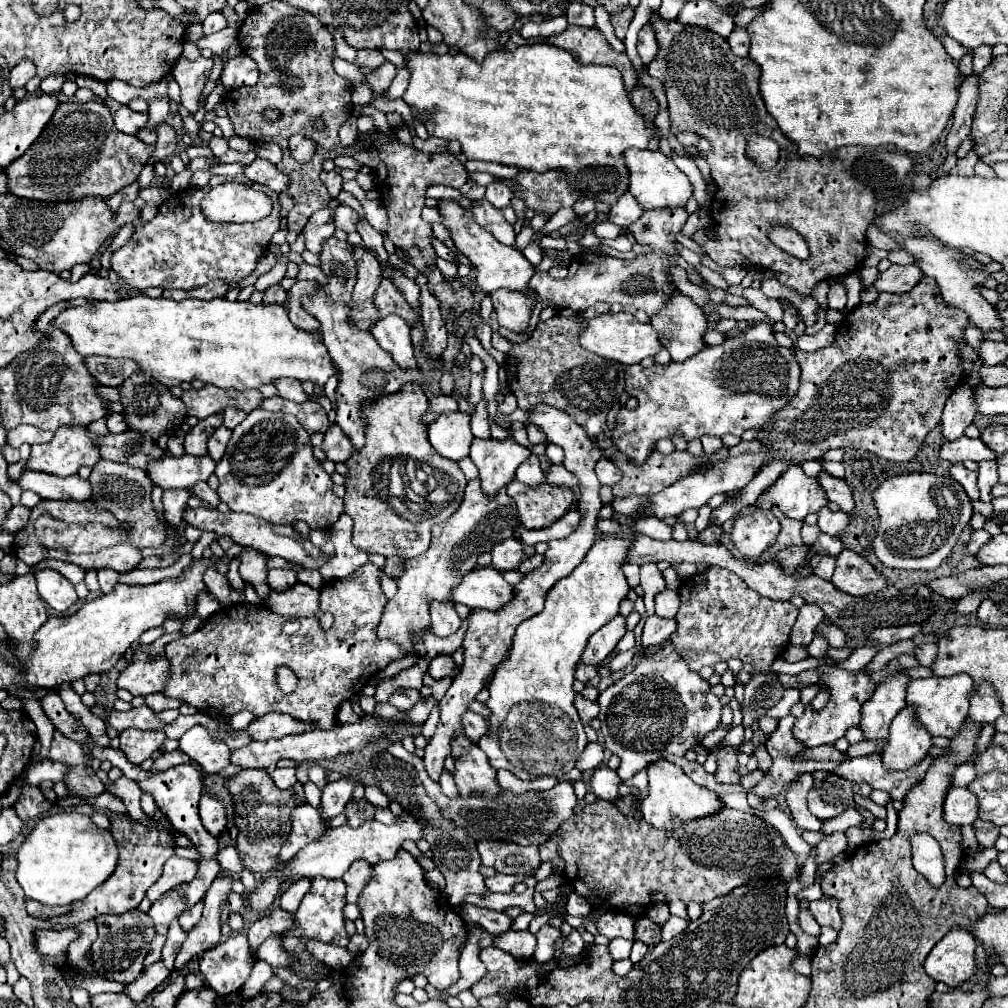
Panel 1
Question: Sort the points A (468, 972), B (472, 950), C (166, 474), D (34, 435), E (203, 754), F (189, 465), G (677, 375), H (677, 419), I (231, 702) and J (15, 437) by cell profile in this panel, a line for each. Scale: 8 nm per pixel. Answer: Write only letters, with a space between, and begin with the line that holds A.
A B
C F
D J
E
G H
I

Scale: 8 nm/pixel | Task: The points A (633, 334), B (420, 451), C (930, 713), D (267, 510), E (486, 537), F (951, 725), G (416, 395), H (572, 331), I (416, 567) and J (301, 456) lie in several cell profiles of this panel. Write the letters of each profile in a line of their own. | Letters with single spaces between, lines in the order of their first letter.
A
B G
C F
D J
E I
H

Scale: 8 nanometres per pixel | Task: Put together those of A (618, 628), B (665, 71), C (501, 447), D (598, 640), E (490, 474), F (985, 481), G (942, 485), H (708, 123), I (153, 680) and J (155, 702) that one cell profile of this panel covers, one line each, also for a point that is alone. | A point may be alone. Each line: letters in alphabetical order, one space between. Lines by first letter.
A D
B H
C E
F
G
I
J

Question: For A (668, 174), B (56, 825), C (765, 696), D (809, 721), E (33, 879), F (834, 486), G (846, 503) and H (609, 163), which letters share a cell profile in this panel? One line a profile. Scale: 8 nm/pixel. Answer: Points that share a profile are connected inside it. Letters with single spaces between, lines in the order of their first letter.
A
B E
C
D
F G
H

